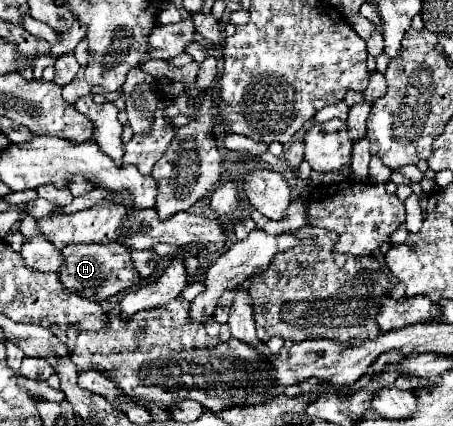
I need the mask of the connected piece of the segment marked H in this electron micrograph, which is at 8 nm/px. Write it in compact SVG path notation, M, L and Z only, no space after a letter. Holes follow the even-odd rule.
M104 243L104 245L68 245L60 251L64 255L64 263L58 271L58 279L60 283L68 289L68 291L76 291L82 293L88 299L94 299L96 303L114 297L116 293L140 283L140 275L138 271L132 267L130 255L126 251L126 247L122 247L120 243ZM118 269L118 275L110 275L110 271Z

